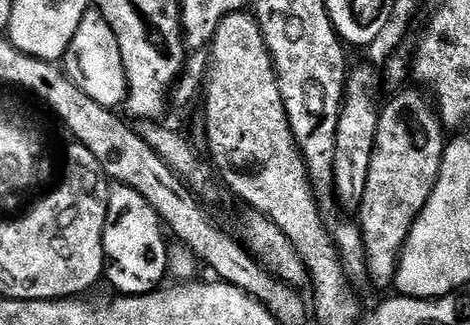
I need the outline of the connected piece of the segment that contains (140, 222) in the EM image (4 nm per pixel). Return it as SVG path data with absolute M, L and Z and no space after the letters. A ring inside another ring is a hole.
M122 183L110 185L107 217L103 231L103 249L107 255L105 276L124 296L146 296L156 291L169 276L168 233L160 216L138 190Z

